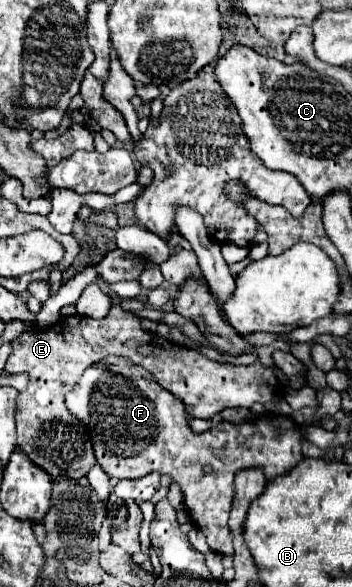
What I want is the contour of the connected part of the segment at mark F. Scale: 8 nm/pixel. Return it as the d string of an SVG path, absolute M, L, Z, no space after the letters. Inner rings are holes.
M93 364L83 372L83 376L77 380L75 388L67 394L67 400L65 400L69 412L89 426L93 450L95 450L99 466L107 472L107 476L121 478L121 480L123 478L141 478L155 470L159 474L171 476L173 482L177 482L181 486L181 490L185 494L185 508L187 508L191 520L195 522L195 526L207 536L209 548L219 554L233 556L235 550L233 550L227 520L229 520L231 502L235 496L235 488L233 488L235 474L239 470L247 470L247 468L261 468L267 474L267 482L271 482L277 476L291 472L297 466L297 462L303 460L303 452L301 452L303 432L301 432L301 428L295 424L295 430L293 430L293 422L289 418L281 416L279 424L277 424L273 418L265 416L265 418L257 418L257 420L247 420L243 424L221 422L211 432L193 434L189 428L189 418L185 418L185 408L181 406L181 402L177 402L177 398L173 398L171 394L165 394L165 390L161 390L161 386L157 386L157 382L153 382L149 372L137 370L137 366L131 366L129 372L133 376L125 378L121 374L107 372L107 370L99 368L97 364ZM205 464L213 466L211 474L203 472Z

